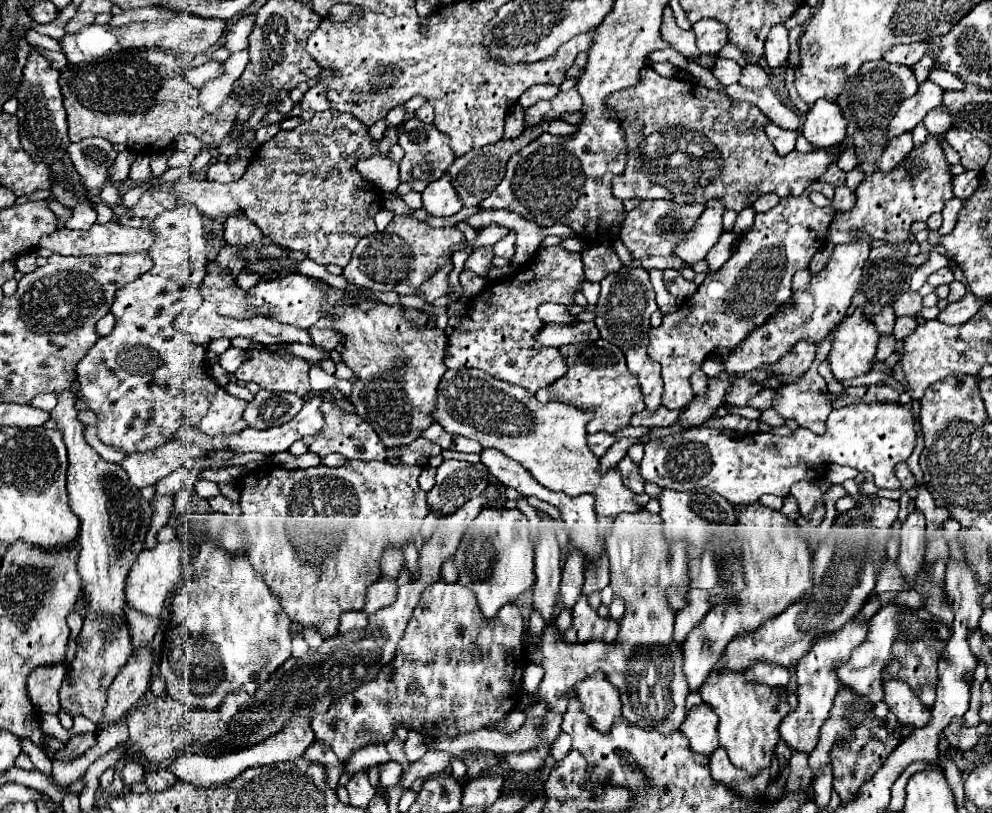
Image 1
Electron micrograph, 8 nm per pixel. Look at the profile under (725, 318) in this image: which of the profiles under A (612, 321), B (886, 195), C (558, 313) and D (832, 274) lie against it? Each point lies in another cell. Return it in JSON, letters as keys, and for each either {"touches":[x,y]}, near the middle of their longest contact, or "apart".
{"A":{"touches":[658,362]},"B":{"touches":[828,228]},"C":"apart","D":{"touches":[752,331]}}

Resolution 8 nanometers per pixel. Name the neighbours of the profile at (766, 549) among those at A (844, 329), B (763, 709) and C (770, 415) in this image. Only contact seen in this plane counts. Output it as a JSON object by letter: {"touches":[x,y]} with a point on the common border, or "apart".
{"A":"apart","B":{"touches":[707,676]},"C":"apart"}

